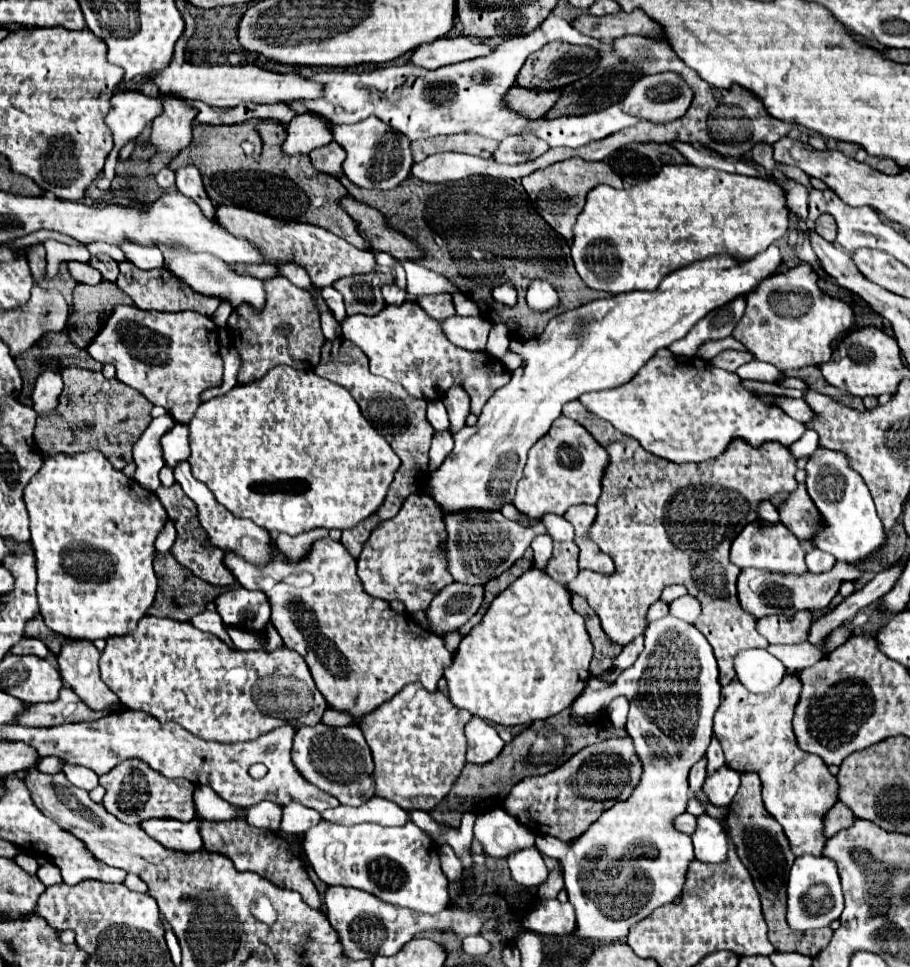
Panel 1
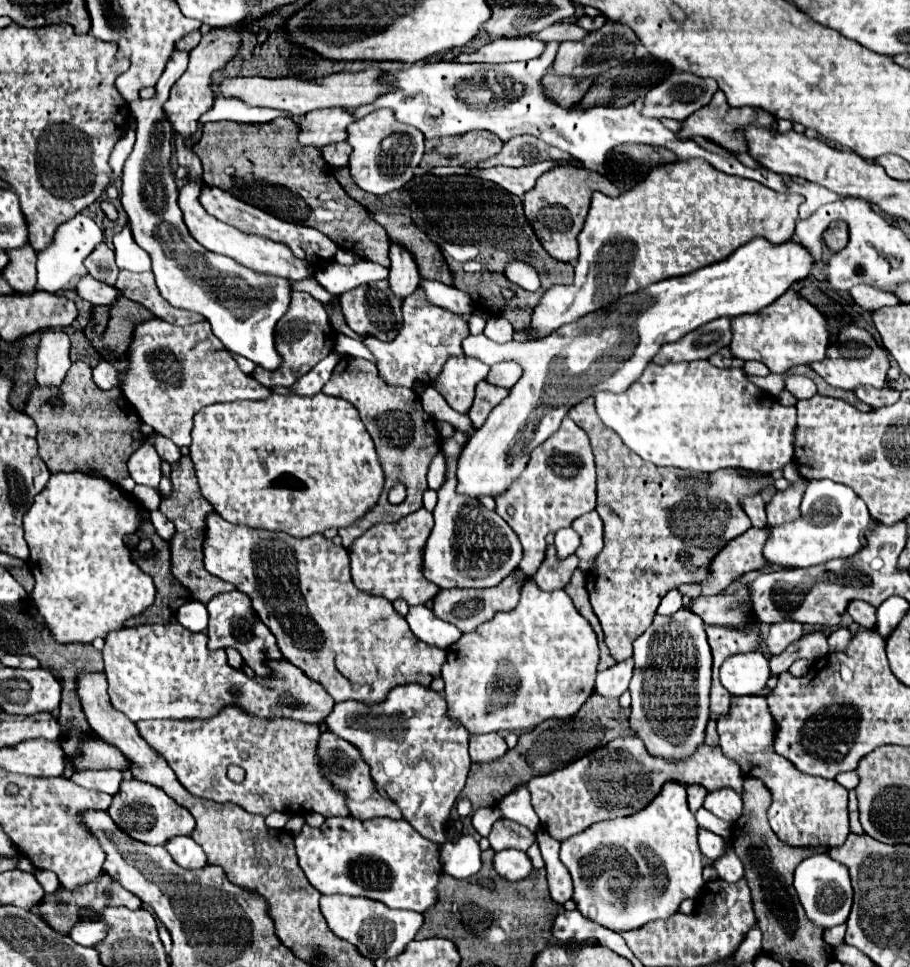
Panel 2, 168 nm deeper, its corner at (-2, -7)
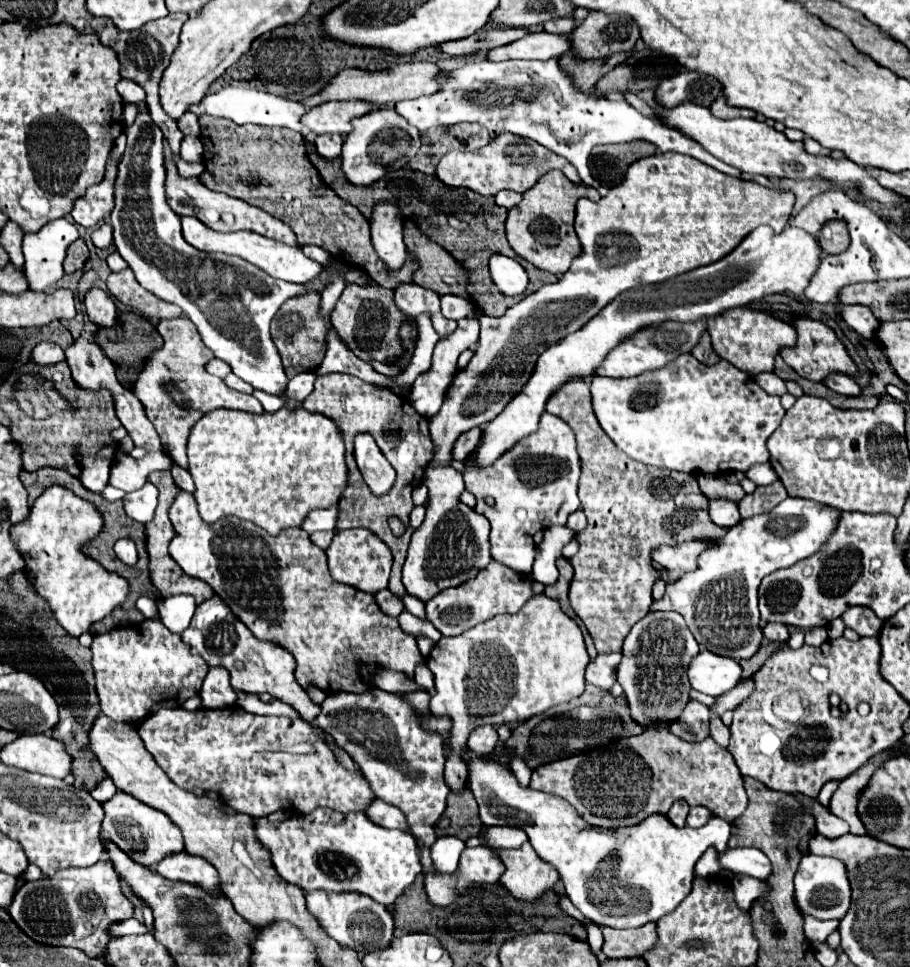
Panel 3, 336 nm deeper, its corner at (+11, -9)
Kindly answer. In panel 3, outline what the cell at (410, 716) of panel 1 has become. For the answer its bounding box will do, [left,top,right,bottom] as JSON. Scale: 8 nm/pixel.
[316,688,450,846]

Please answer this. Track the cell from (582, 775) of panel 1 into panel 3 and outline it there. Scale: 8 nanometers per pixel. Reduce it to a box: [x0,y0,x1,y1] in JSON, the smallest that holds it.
[530,730,748,828]

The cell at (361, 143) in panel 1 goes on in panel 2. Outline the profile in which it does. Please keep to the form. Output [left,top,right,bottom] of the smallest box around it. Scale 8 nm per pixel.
[347,108,425,196]

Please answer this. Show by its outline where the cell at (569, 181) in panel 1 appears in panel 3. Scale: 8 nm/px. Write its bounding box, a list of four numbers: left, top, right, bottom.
[506,170,596,274]

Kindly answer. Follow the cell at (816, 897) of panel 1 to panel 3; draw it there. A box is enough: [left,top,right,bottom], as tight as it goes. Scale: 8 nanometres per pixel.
[794,854,850,920]

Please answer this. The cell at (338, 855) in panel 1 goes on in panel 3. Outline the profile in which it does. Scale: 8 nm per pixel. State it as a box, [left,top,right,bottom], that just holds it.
[254,808,422,906]

